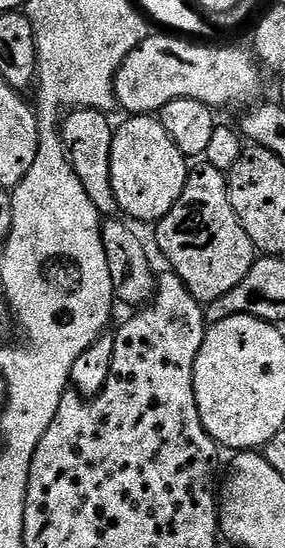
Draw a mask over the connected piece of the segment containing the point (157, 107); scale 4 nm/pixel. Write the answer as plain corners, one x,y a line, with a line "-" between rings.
149,35
140,46
131,50
131,54
127,54
123,66
119,66
115,94
118,105
134,116
160,113
167,102
179,98
198,100
214,110
244,109
260,97
257,95
261,92
261,72
262,65
248,47
212,48
193,40
186,45
174,40
155,40

